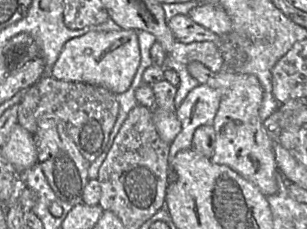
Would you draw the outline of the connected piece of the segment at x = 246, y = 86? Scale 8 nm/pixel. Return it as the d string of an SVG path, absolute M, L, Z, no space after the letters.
M199 61L190 62L187 69L200 84L217 89L221 94L220 105L212 123L216 141L211 161L228 166L253 183L265 196L276 194L286 187L288 183L277 169L273 141L259 117L263 88L258 78L225 69L214 73Z

